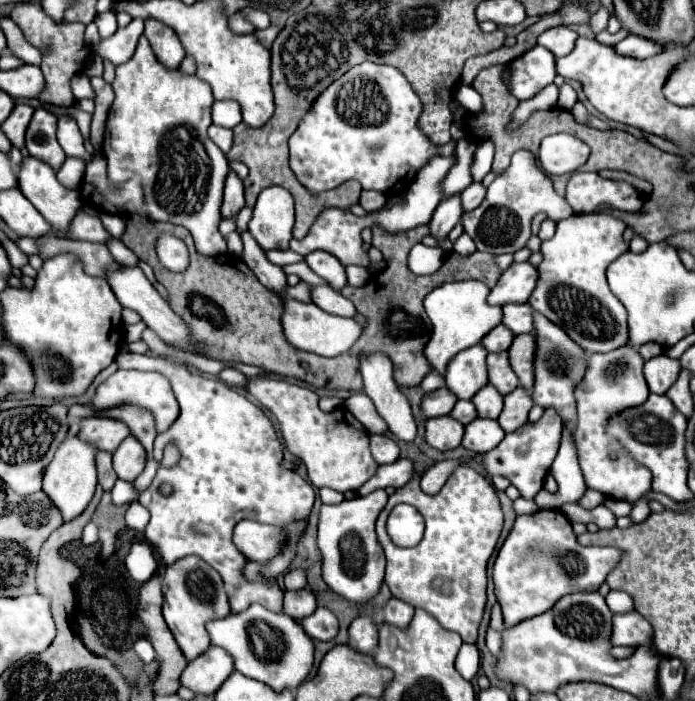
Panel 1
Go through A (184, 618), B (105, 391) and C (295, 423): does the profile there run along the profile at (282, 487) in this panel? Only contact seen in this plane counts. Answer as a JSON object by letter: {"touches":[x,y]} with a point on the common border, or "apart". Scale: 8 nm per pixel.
{"A":{"touches":[204,562]},"B":{"touches":[170,386]},"C":{"touches":[255,402]}}

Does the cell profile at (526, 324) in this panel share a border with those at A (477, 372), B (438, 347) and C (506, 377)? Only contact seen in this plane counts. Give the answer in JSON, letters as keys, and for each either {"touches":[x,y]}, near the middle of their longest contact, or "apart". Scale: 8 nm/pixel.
{"A":"apart","B":{"touches":[501,315]},"C":"apart"}

